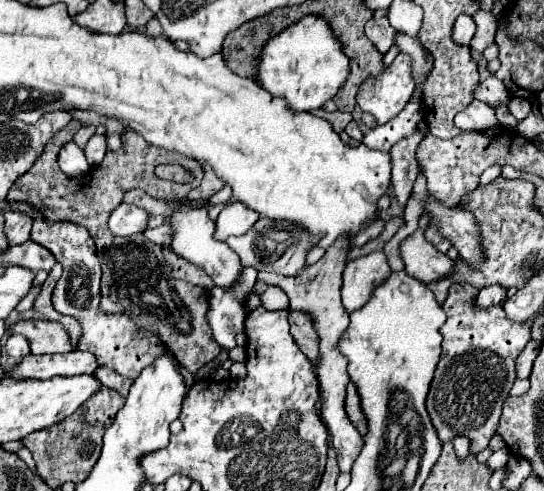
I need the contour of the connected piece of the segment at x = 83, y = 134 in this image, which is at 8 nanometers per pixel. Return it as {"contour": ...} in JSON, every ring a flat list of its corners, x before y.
{"contour":[[89,125,89,127,81,127,77,133,75,133,75,137,73,137,73,143,77,145,77,147,85,147,87,145,87,141,91,139,95,135,95,127,93,125]]}

